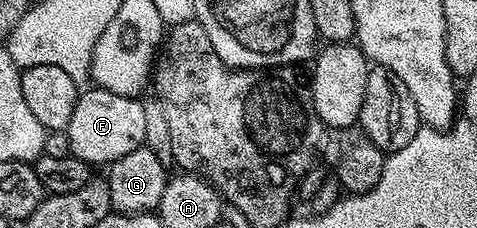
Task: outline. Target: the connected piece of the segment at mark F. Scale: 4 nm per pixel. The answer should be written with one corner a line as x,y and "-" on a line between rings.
94,86
93,91
82,90
77,97
75,113
67,128
69,150
77,158
90,165
105,163
111,165
119,157
127,157
145,143
147,117
145,103
131,95
116,95

